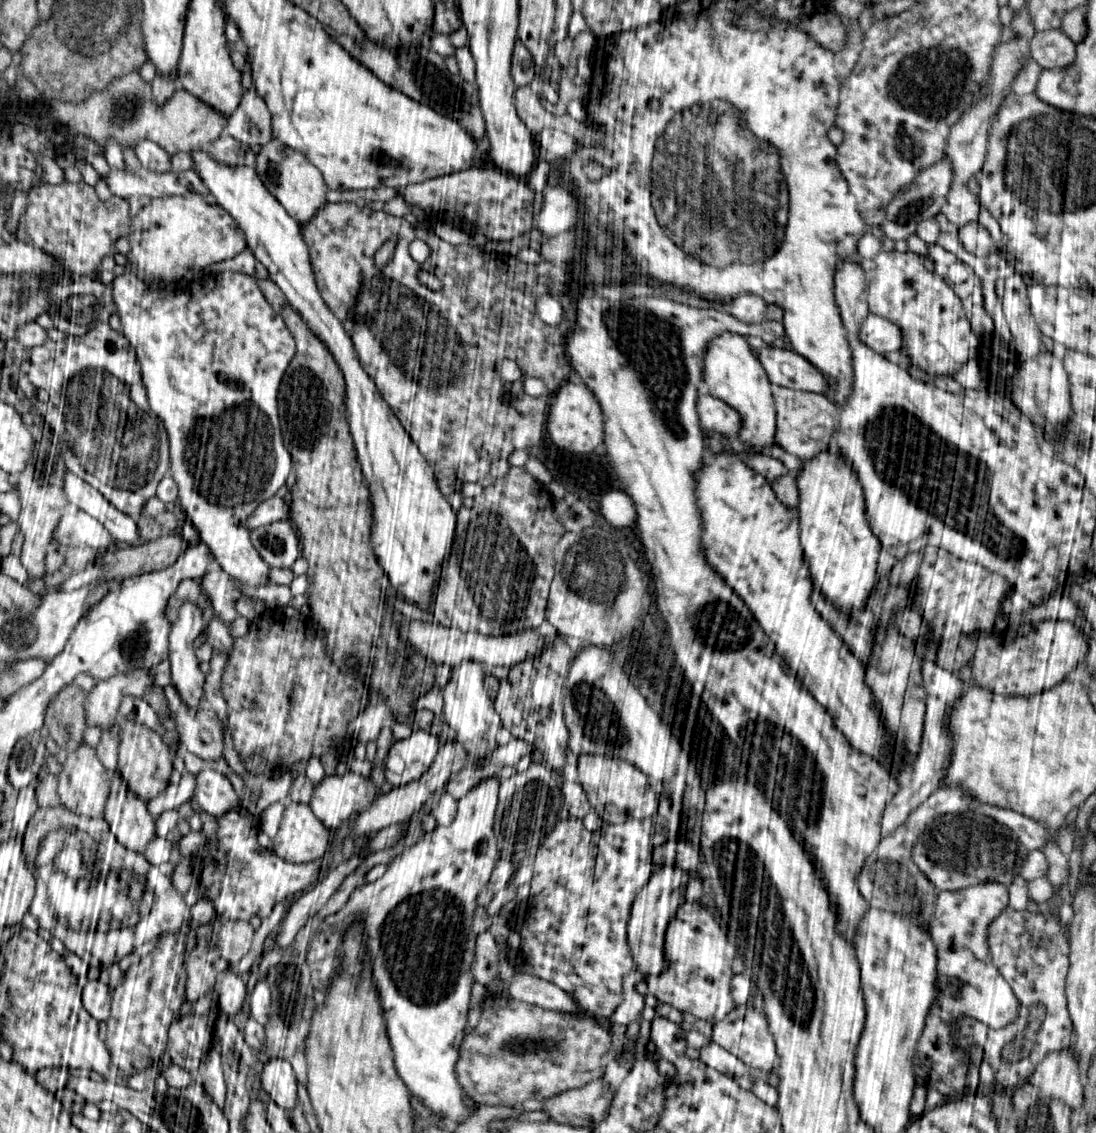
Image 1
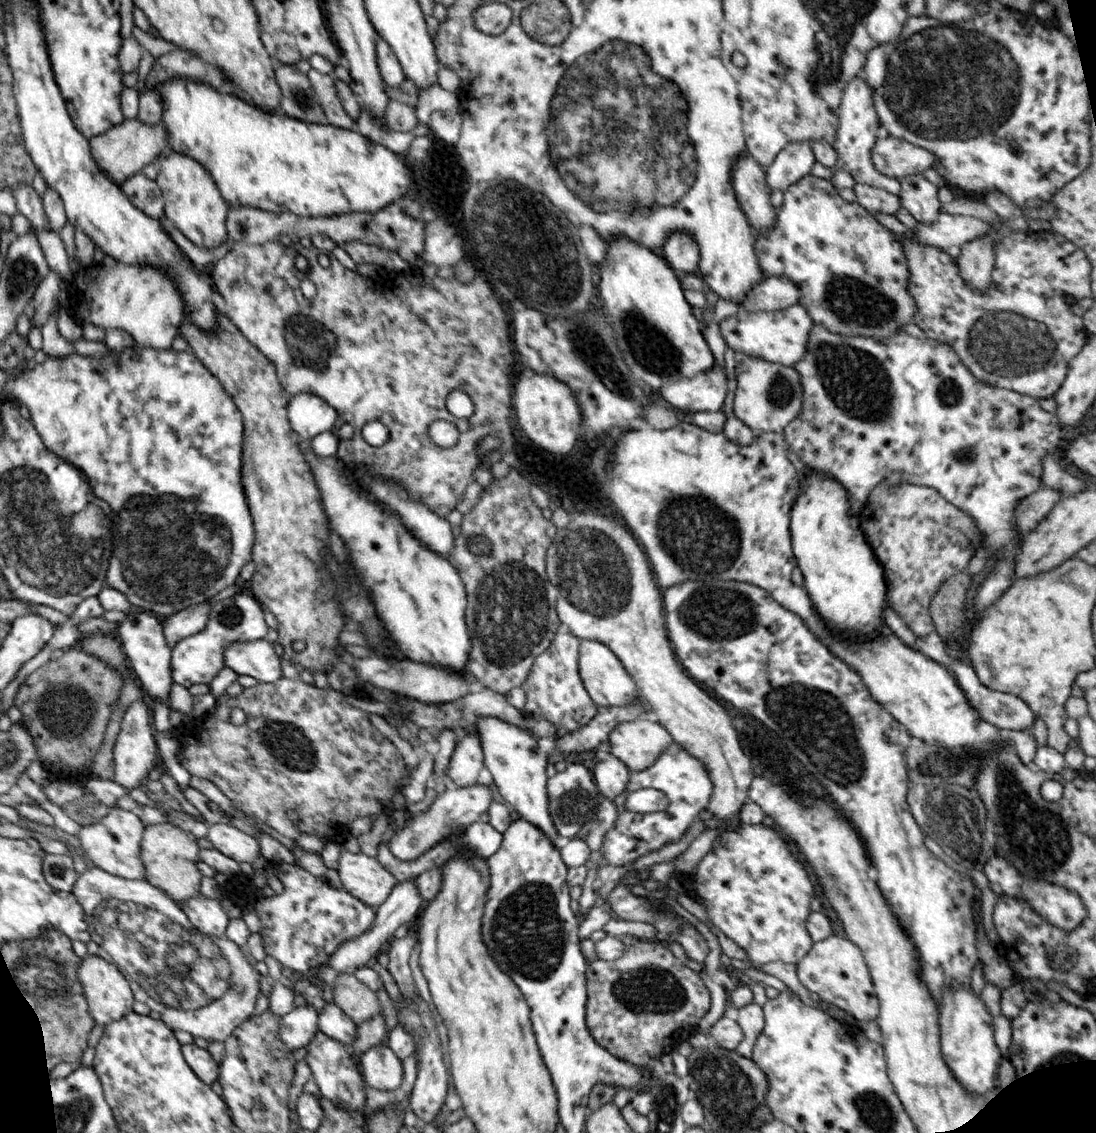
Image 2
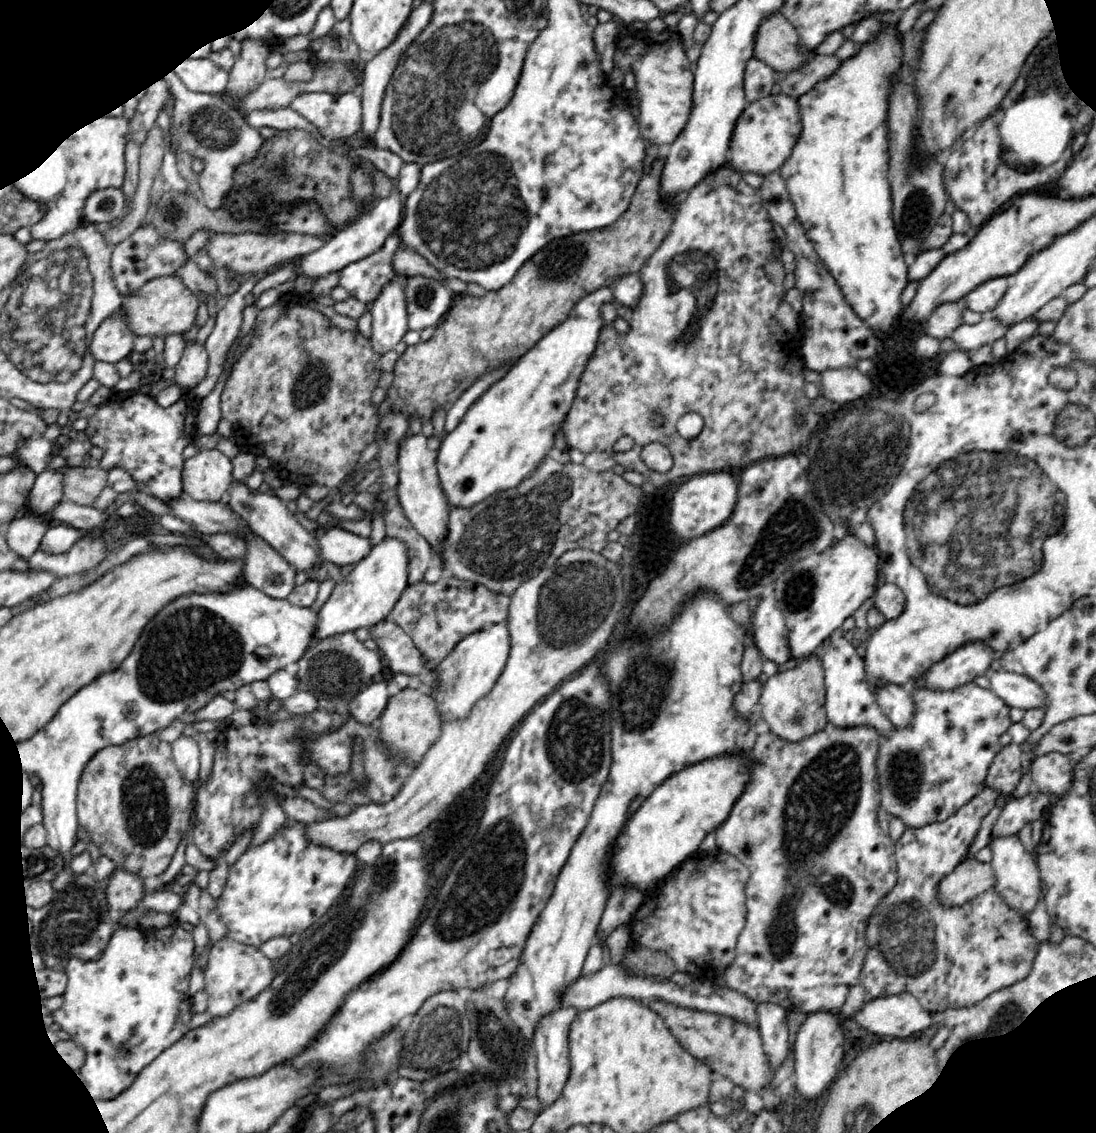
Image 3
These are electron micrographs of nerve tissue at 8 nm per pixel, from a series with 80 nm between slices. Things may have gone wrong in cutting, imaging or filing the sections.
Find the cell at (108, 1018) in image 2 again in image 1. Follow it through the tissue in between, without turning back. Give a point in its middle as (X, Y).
(7, 887)

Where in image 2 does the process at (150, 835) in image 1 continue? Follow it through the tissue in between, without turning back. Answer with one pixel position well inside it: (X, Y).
(206, 915)

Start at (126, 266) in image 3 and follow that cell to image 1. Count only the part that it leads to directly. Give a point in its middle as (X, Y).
(84, 785)

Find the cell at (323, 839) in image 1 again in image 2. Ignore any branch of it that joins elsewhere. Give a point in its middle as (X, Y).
(364, 878)

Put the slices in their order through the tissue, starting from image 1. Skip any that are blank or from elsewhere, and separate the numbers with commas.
1, 3, 2

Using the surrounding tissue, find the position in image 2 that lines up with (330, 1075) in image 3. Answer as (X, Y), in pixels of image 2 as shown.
(962, 932)

